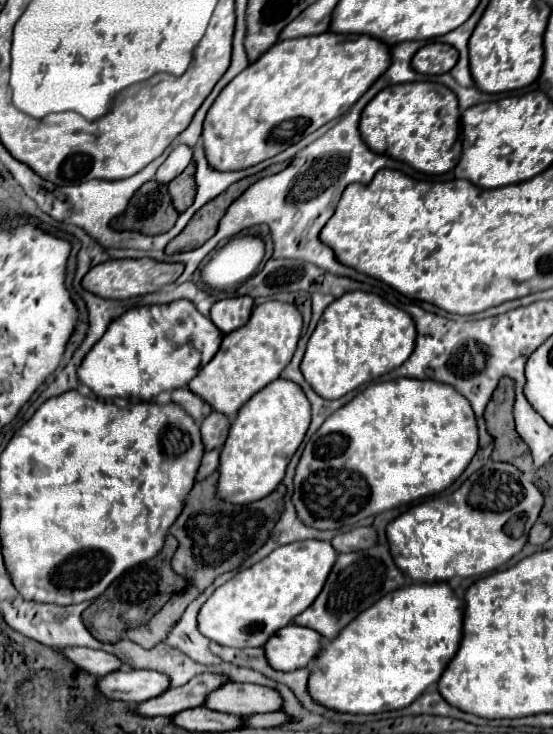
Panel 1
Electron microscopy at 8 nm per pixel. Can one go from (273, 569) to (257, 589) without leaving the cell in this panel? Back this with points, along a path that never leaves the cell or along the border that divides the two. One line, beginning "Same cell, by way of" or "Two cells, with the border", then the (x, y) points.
Same cell, by way of (268, 591)

